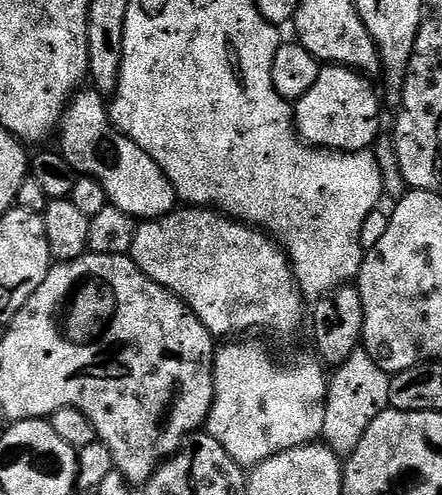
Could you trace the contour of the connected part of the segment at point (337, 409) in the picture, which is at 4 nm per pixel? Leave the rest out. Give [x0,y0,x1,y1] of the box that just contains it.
[321,346,392,458]

